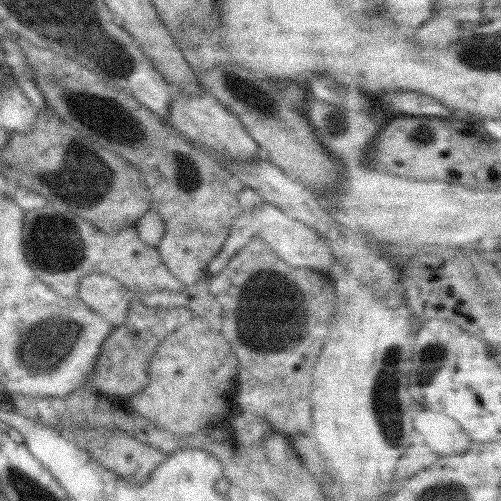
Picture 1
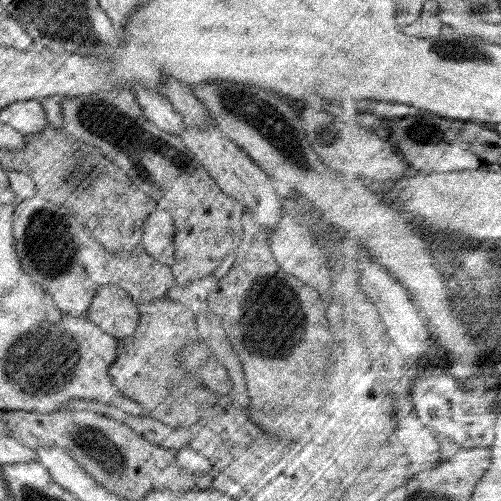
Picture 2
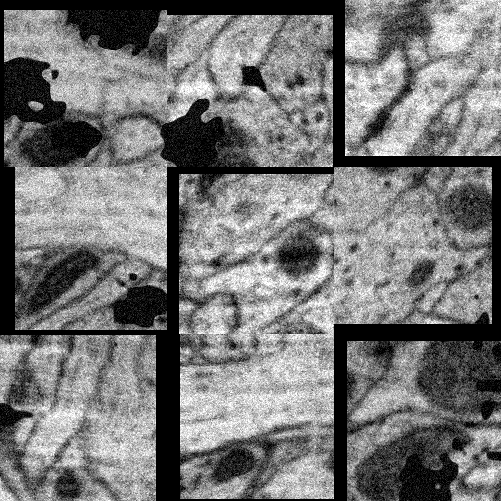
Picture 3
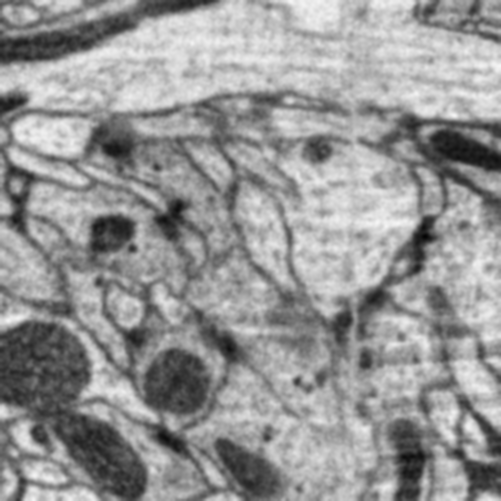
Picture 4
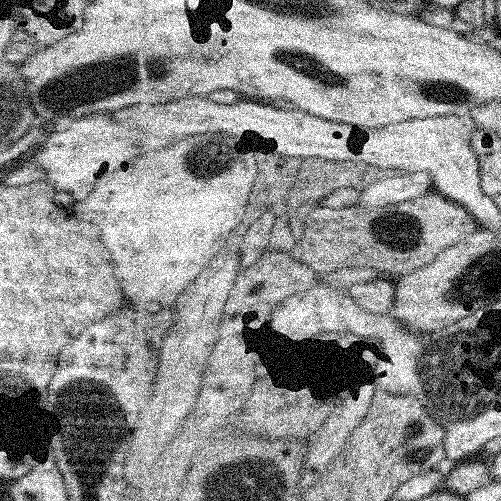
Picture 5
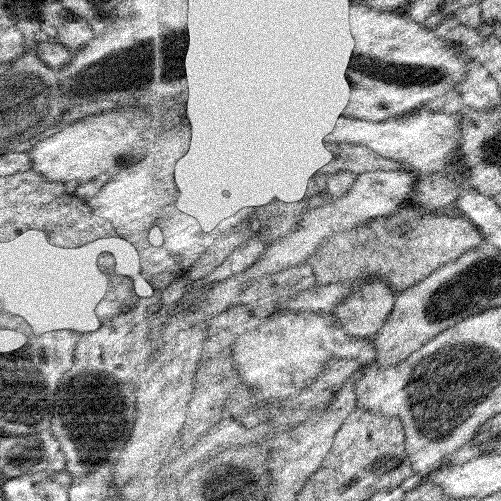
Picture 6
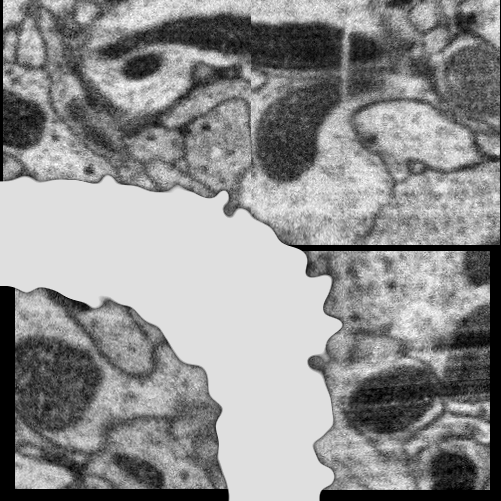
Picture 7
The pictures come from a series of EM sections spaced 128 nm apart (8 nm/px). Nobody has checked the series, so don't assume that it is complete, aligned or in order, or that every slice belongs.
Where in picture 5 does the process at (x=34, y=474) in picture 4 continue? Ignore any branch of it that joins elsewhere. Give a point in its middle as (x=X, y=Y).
(x=429, y=482)

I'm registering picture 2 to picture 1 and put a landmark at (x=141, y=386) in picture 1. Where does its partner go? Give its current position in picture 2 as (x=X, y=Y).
(x=139, y=389)

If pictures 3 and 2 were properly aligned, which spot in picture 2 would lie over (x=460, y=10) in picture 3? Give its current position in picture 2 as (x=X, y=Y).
(x=391, y=180)

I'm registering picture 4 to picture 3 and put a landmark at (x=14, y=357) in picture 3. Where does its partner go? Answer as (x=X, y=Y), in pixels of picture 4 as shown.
(x=460, y=372)

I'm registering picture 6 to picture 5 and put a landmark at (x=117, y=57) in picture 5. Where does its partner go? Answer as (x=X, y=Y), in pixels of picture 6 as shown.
(x=135, y=53)

